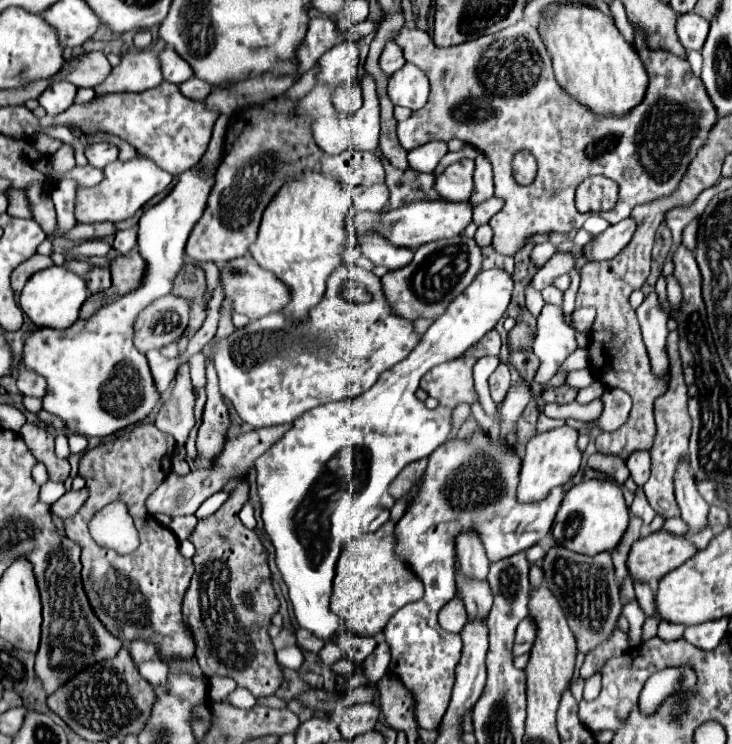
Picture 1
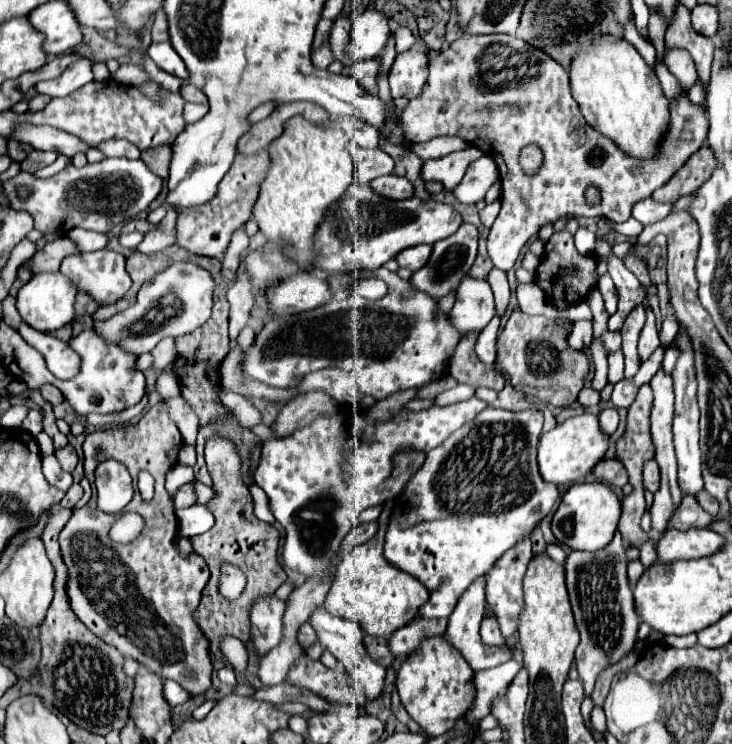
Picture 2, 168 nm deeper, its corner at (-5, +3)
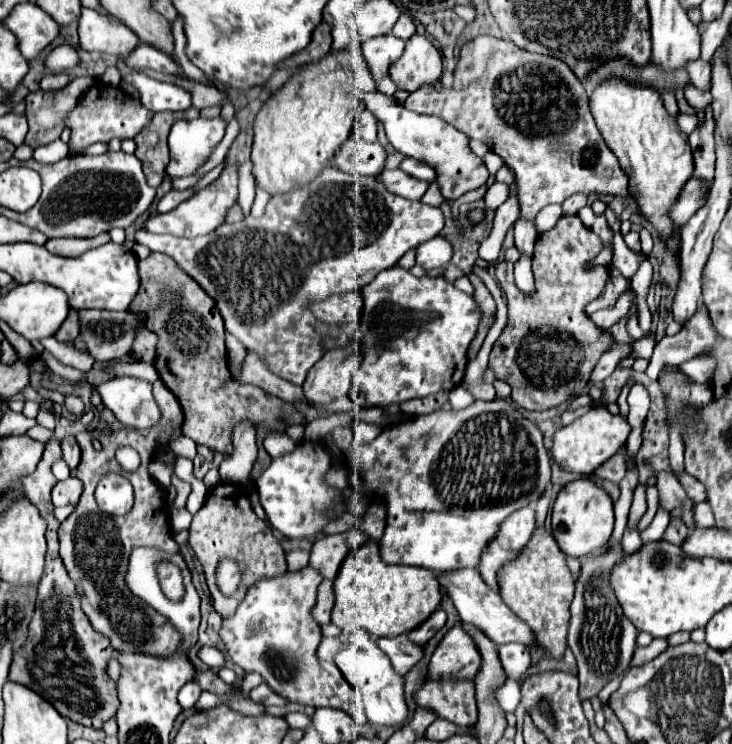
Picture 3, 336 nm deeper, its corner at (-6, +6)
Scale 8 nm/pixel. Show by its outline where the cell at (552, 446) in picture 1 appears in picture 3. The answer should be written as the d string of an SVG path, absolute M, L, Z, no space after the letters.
M594 406L588 414L576 418L572 424L556 430L556 434L552 438L550 458L556 466L560 466L566 472L576 472L576 474L588 476L620 450L620 446L626 442L628 434L630 434L630 424L626 418L612 416L606 408Z

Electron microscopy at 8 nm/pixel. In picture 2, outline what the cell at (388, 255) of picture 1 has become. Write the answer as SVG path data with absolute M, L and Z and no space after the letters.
M417 245L417 249L405 249L405 253L397 255L397 263L401 267L407 267L411 271L417 271L421 267L425 267L425 261L429 261L429 253L433 245Z

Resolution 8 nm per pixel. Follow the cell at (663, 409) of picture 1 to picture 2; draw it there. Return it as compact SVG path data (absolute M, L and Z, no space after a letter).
M683 497L679 509L675 511L675 515L671 519L671 527L673 529L709 527L711 521L713 521L713 517L709 517L709 513L705 513L701 509L701 505L697 505L697 501L693 497Z

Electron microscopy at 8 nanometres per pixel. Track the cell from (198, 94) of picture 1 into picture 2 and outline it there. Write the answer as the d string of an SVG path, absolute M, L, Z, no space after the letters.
M185 83L185 85L183 85L181 95L183 95L185 101L189 101L189 103L207 103L205 93L199 91L199 89L197 89L195 85L191 85L191 83Z

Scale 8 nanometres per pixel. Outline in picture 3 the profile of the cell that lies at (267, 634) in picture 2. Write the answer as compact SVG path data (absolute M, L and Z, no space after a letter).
M310 568L286 572L282 578L256 582L246 592L234 618L224 620L220 636L230 658L240 668L246 672L260 672L264 682L290 702L348 710L352 704L352 686L342 678L342 672L334 664L316 658L322 634L310 610L316 604L320 582L322 578Z

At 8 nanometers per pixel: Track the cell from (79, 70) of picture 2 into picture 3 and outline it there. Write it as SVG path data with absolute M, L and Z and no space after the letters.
M84 8L82 12L78 36L80 50L114 48L114 54L118 56L128 56L128 52L140 44L138 36L128 26L124 26L122 22L110 22L106 16L90 8Z

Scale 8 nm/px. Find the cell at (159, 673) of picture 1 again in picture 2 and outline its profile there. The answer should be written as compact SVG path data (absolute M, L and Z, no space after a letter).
M165 681L165 685L163 685L163 695L165 695L165 699L169 701L169 705L171 707L177 707L177 705L183 705L185 701L189 701L193 695L189 695L181 685L177 685L175 681Z

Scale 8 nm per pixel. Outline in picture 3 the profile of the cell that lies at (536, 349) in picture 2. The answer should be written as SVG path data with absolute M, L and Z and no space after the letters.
M562 216L552 230L540 234L536 240L536 250L534 250L534 260L532 260L532 270L534 270L534 280L536 280L534 296L524 296L516 288L510 262L496 264L496 278L508 298L508 324L492 346L488 366L494 370L496 378L510 384L512 400L518 406L528 408L528 410L548 410L548 408L566 404L572 398L580 396L590 382L590 374L598 358L602 356L602 352L610 348L612 336L600 330L584 314L584 306L600 296L606 284L606 278L608 278L608 268L604 266L588 268L590 260L594 260L600 250L602 250L600 238L592 230L588 230L578 216Z

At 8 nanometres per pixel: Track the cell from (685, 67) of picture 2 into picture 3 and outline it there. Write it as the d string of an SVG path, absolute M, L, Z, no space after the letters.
M688 84L688 86L684 88L684 96L686 96L688 104L694 106L694 108L698 108L698 110L702 110L702 106L706 106L706 104L712 102L710 94L706 94L704 90L698 90L694 84Z

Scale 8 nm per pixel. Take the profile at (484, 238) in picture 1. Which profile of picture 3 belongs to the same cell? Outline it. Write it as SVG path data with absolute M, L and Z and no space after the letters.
M494 182L484 196L484 204L488 210L496 210L498 206L502 206L508 200L508 196L510 196L510 186Z

